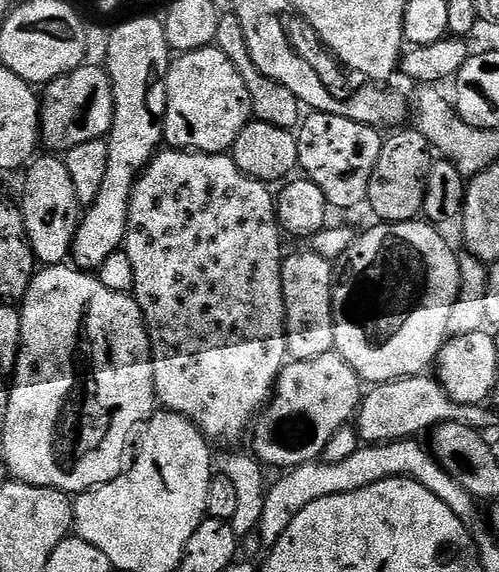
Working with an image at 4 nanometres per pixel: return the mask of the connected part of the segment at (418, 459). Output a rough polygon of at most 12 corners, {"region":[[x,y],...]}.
{"region":[[417,439],[362,446],[345,462],[301,464],[266,488],[256,531],[274,545],[332,494],[397,476],[461,520],[474,497]]}

